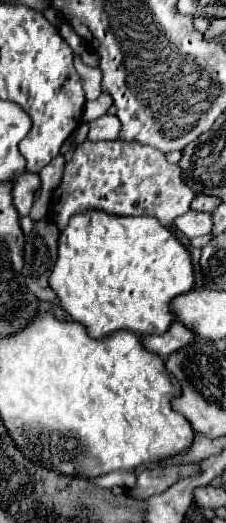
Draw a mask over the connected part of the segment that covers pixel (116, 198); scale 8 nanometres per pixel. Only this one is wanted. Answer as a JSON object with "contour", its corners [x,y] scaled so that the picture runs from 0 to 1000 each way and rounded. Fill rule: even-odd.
{"contour":[[[394,270],[341,277],[314,308],[288,312],[279,346],[235,369],[217,419],[279,442],[341,407],[456,403],[482,411],[650,411],[757,438],[765,419],[836,403],[863,365],[810,350],[801,319],[730,304],[730,296],[659,277],[571,270]]]}

